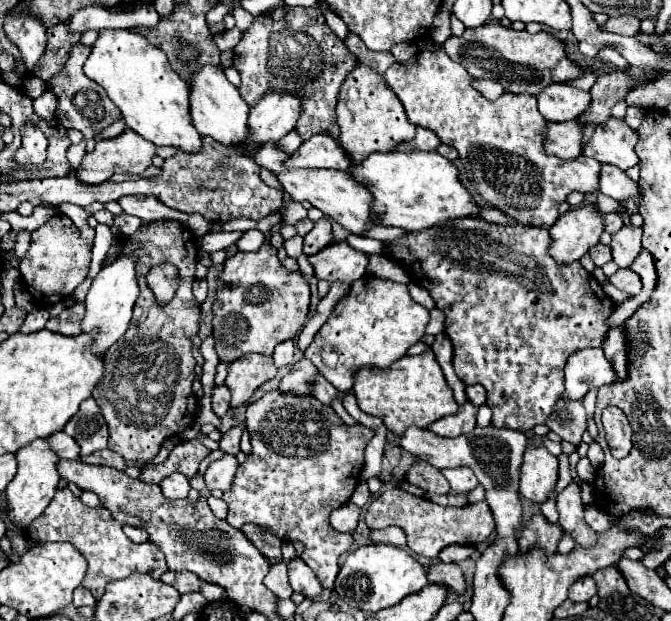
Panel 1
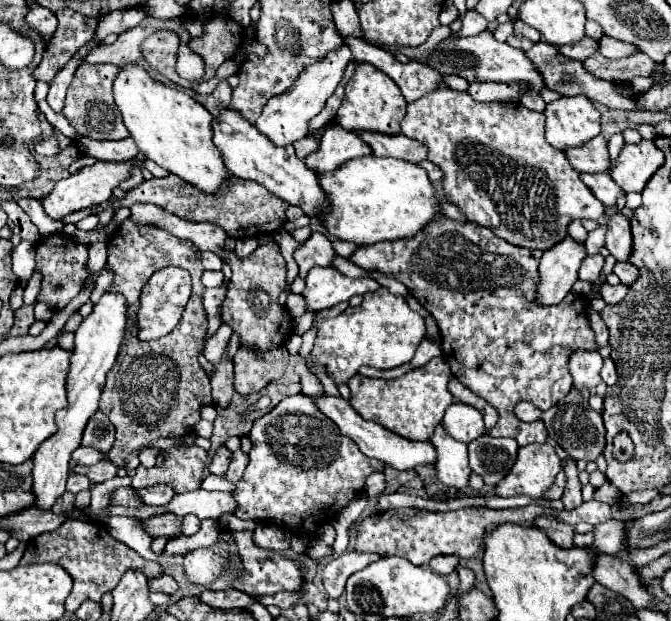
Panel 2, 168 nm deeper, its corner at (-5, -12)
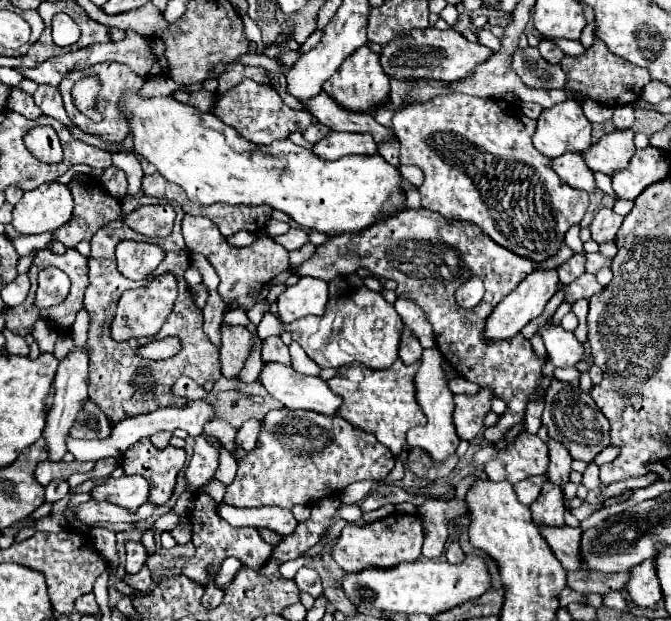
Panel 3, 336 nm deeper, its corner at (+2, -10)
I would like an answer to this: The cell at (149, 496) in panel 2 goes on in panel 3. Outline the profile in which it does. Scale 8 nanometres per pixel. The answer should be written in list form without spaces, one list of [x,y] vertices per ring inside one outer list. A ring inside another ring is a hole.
[[[121,476],[99,484],[91,492],[93,500],[107,500],[127,510],[137,510],[149,498],[149,482],[141,476]]]

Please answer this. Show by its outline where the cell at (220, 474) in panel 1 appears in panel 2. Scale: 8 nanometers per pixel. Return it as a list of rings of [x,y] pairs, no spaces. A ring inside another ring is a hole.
[[[238,448],[236,452],[232,452],[232,462],[230,462],[230,468],[228,468],[228,472],[224,474],[230,482],[238,482],[240,480],[240,476],[244,474],[244,470],[246,470],[246,464],[248,464],[248,454],[246,452],[242,452],[242,448]]]

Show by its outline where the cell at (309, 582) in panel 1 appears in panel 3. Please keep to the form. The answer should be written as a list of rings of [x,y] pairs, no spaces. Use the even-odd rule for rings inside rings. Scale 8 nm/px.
[[[197,492],[195,494],[195,510],[189,514],[189,522],[193,526],[193,544],[197,548],[195,556],[189,560],[189,564],[183,568],[183,574],[203,586],[211,584],[211,574],[209,574],[209,566],[221,566],[221,562],[229,556],[235,556],[243,566],[253,568],[253,570],[261,570],[271,554],[273,554],[273,546],[269,546],[267,542],[261,540],[259,532],[255,528],[235,528],[229,526],[219,514],[217,514],[217,504],[213,502],[211,496],[207,496],[205,492]]]

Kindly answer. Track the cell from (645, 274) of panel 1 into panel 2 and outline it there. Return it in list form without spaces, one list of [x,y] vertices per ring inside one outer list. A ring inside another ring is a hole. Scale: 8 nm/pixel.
[[[616,262],[614,272],[616,272],[616,276],[620,278],[620,282],[624,282],[626,286],[636,278],[636,266],[626,264],[626,262]]]

